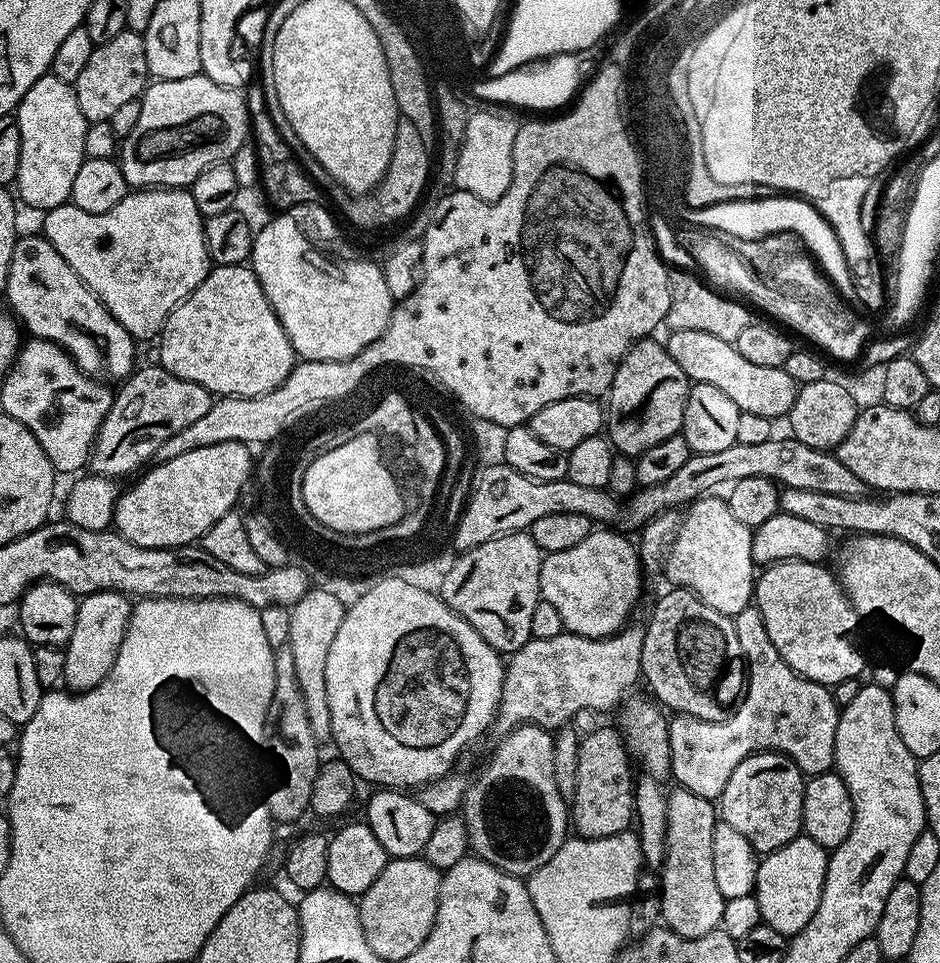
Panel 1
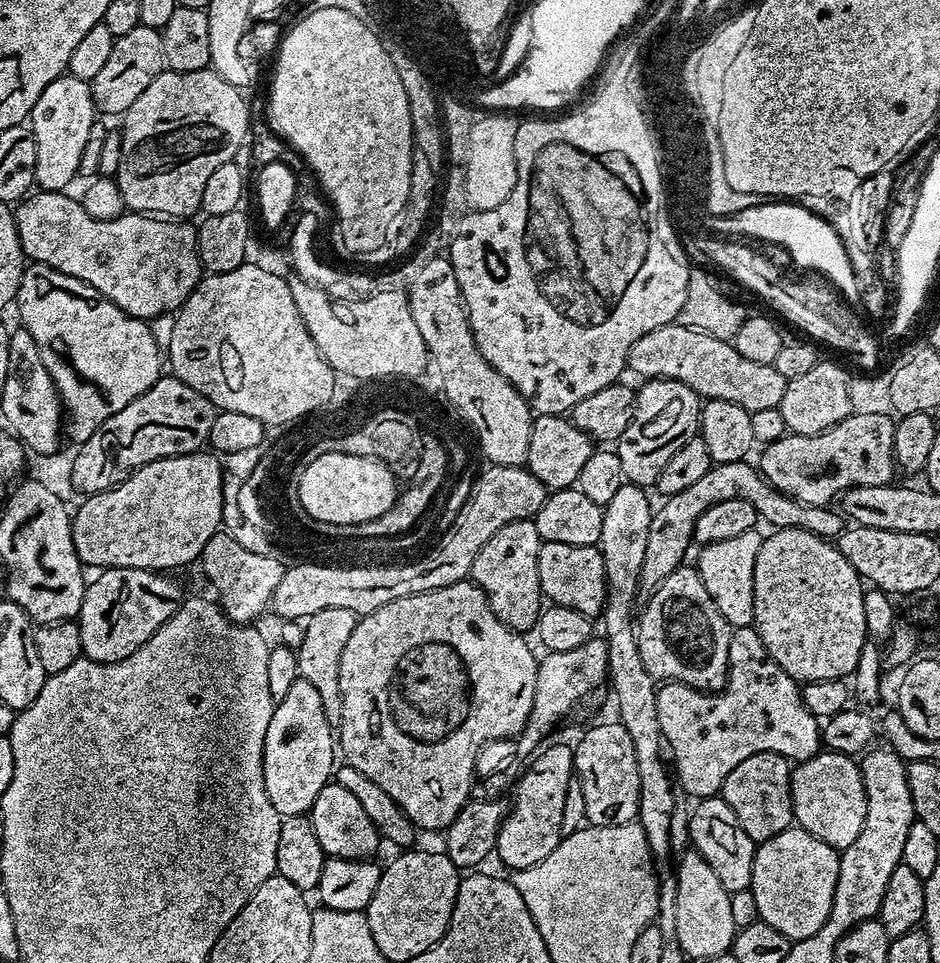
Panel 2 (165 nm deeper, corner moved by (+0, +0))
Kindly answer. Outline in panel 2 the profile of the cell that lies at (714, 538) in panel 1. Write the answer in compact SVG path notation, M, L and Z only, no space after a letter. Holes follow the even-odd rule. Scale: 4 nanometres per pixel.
M756 528L746 530L746 534L738 534L738 538L722 538L713 544L705 544L699 549L700 557L694 561L710 598L714 598L714 606L726 618L733 629L746 628L754 618L754 562L758 562L758 550L762 546L764 536Z

